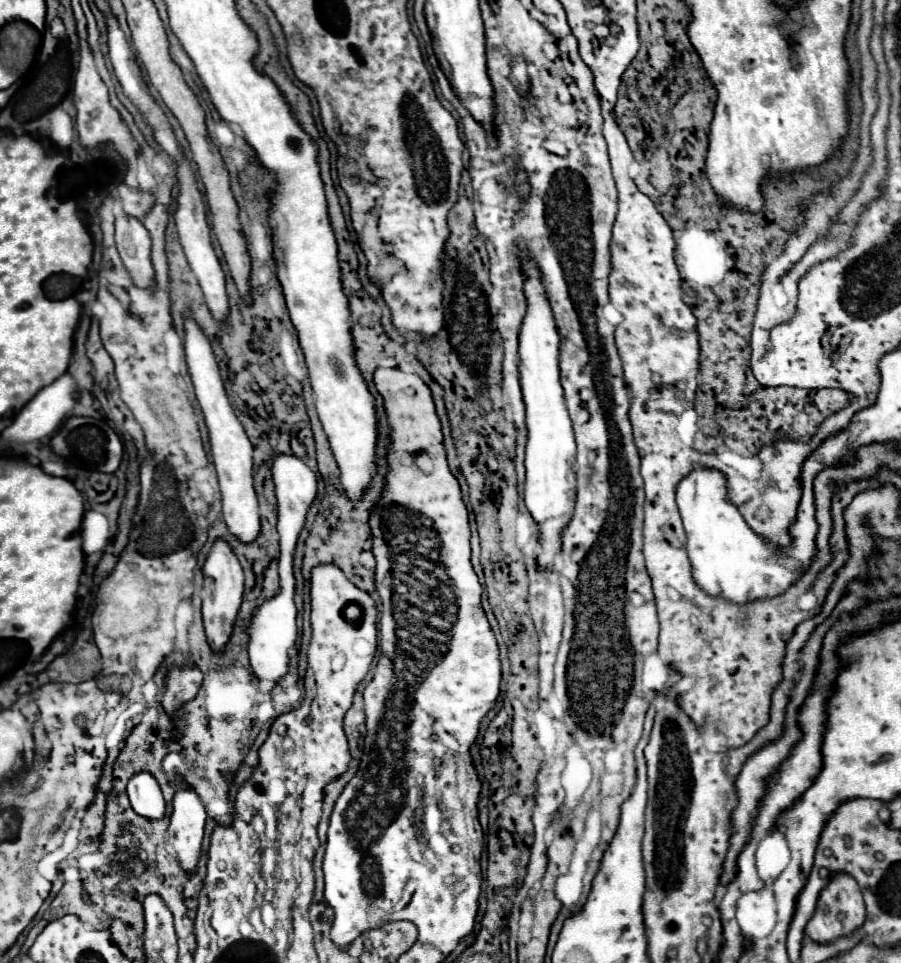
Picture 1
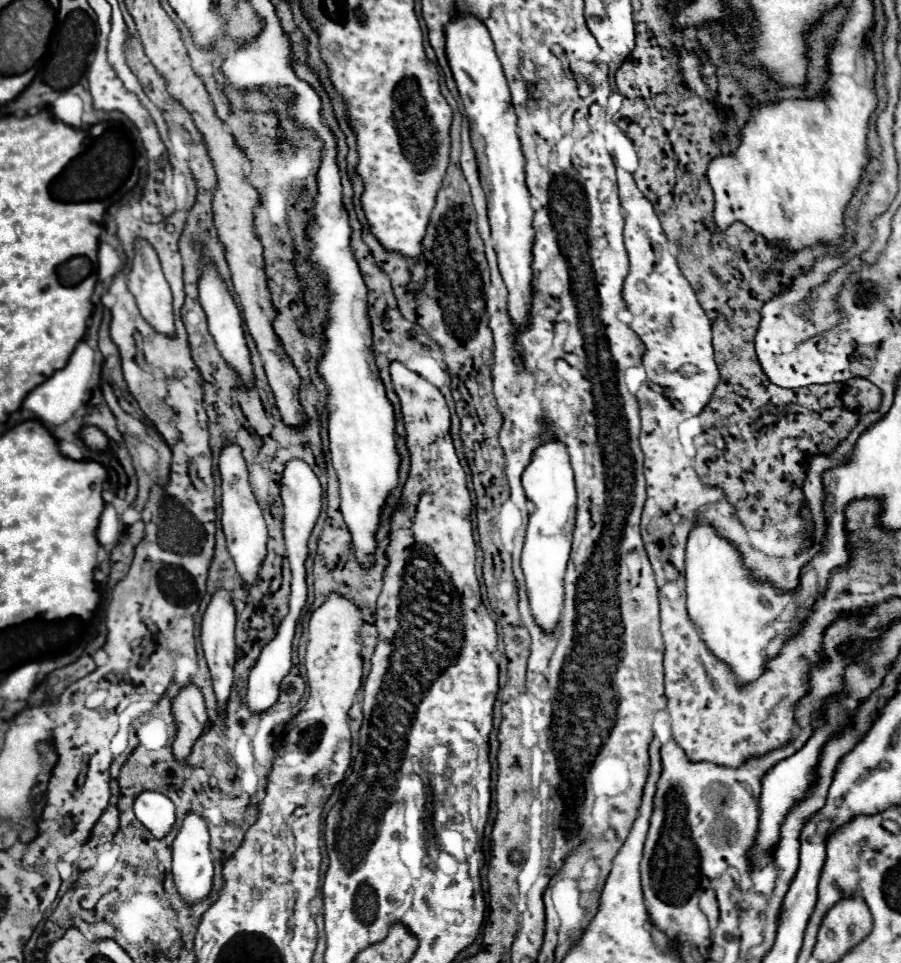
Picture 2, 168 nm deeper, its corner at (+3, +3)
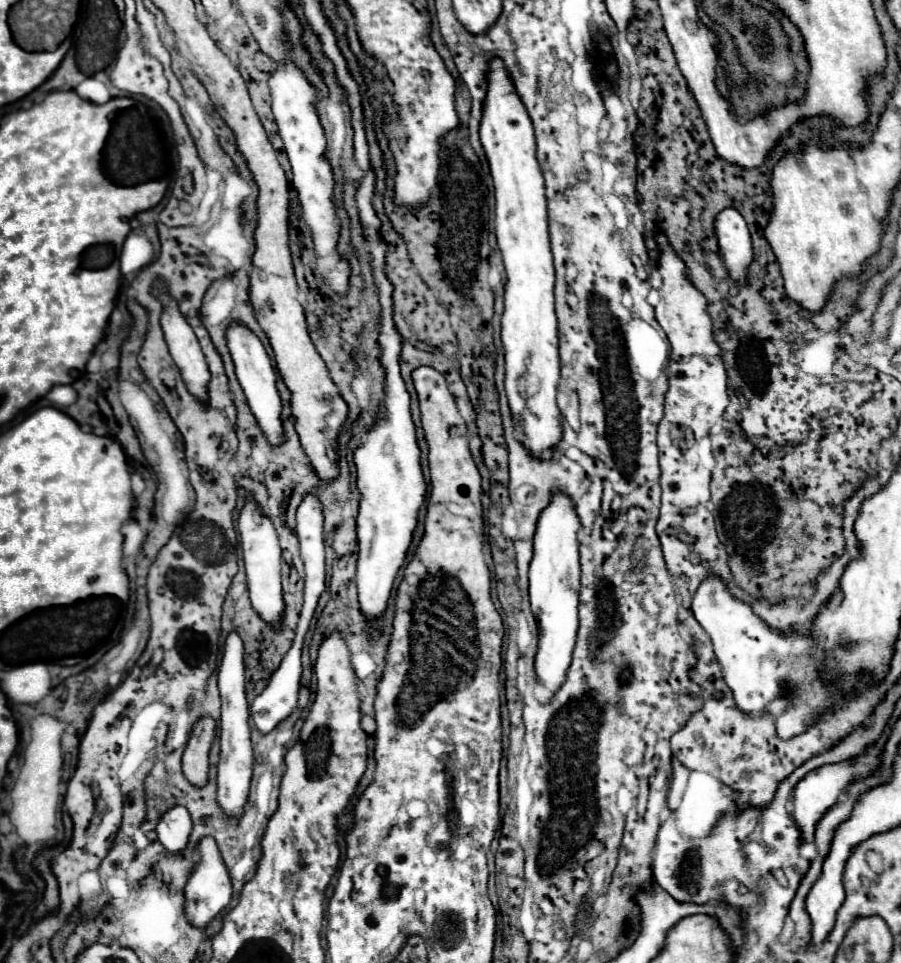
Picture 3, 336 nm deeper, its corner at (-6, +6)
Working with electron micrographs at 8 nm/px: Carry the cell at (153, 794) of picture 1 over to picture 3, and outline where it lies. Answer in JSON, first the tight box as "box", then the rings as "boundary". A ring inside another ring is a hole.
{"box":[157,805,191,853],"boundary":[[[175,805],[165,811],[157,821],[157,837],[161,845],[171,851],[179,853],[185,849],[189,833],[191,833],[191,817],[183,805]]]}

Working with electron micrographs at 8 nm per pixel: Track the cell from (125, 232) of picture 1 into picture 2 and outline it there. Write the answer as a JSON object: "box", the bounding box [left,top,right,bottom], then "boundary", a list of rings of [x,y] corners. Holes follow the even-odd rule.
{"box":[128,240,176,338],"boundary":[[[136,240],[136,256],[134,256],[134,262],[132,262],[132,268],[130,268],[130,274],[128,274],[128,290],[134,294],[138,310],[144,316],[144,320],[158,334],[174,338],[176,328],[174,328],[174,312],[172,312],[172,292],[170,292],[170,286],[168,286],[168,282],[162,274],[156,252],[144,240]]]}

